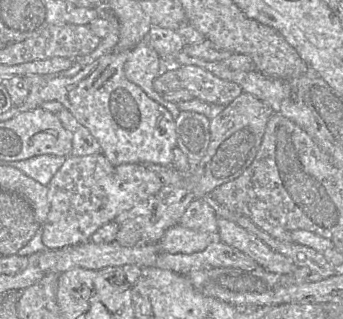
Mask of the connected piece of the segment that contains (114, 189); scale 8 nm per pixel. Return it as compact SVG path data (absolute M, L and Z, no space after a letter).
M242 92L210 120L210 141L199 165L188 173L184 173L183 180L172 186L164 186L160 177L142 164L114 166L102 153L82 157L68 156L48 185L50 209L47 219L41 226L45 248L57 250L91 241L91 236L103 225L110 222L121 225L136 217L145 219L145 226L148 226L148 230L144 232L147 232L151 243L158 243L168 228L178 224L193 200L211 195L214 189L235 179L249 167L259 150L266 124L273 113L269 105L249 93Z

